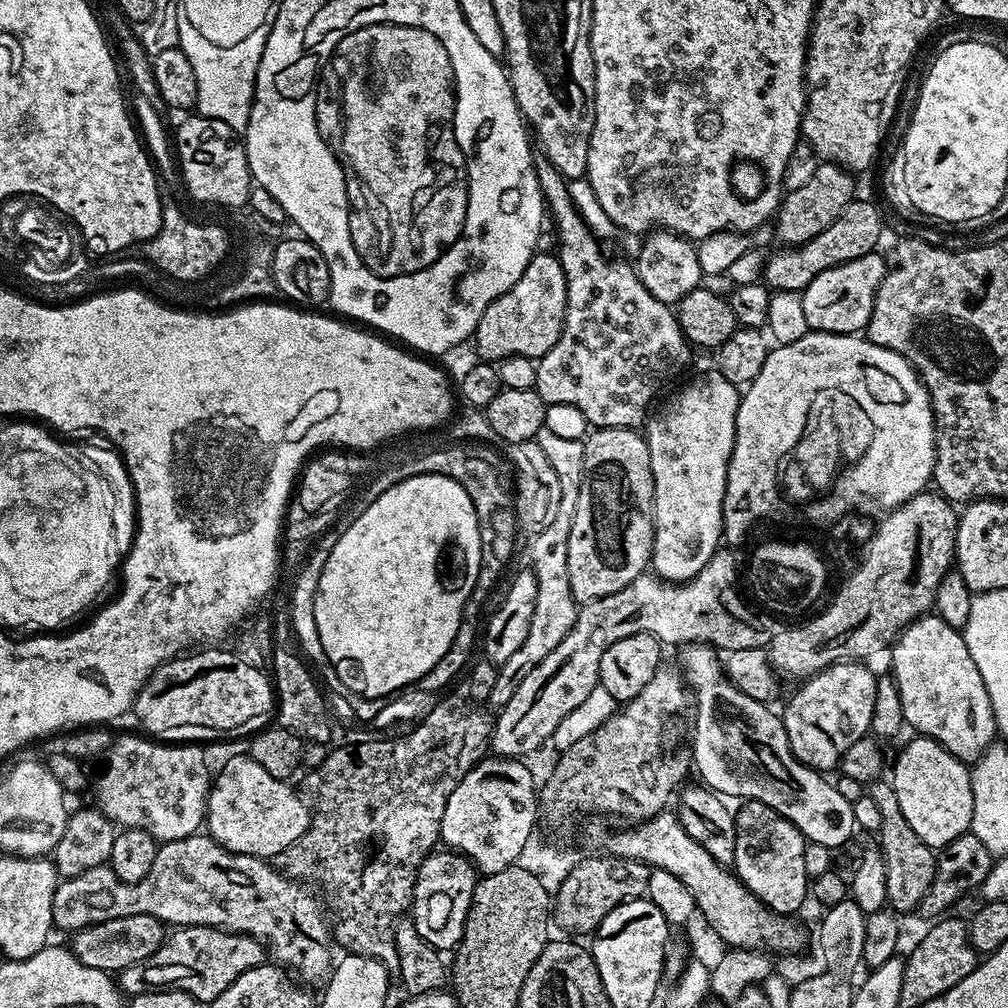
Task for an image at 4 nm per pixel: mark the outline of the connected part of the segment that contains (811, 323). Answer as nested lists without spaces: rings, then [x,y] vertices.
[[[873,250],[862,254],[862,258],[854,258],[830,270],[822,270],[822,274],[818,274],[818,278],[814,278],[814,282],[804,288],[802,310],[806,313],[806,322],[811,331],[850,336],[867,329],[878,286],[882,286],[882,278],[888,273],[885,257],[880,257],[878,253]]]

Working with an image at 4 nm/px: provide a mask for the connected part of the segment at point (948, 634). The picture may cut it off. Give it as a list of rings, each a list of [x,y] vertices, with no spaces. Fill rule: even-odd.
[[[925,614],[919,616],[896,637],[891,645],[891,652],[890,675],[896,679],[902,698],[905,725],[909,729],[913,728],[913,733],[938,741],[946,751],[954,754],[954,758],[964,761],[969,766],[975,764],[997,739],[998,733],[994,722],[994,706],[990,706],[990,694],[986,694],[986,682],[982,682],[978,666],[974,666],[974,658],[970,658],[970,650],[966,650],[961,629],[951,628],[938,615]]]

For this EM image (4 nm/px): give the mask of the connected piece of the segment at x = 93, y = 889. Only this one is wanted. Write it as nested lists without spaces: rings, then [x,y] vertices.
[[[197,834],[161,843],[156,850],[154,866],[150,866],[150,874],[146,874],[142,882],[122,882],[108,864],[94,866],[94,870],[86,870],[86,874],[61,879],[54,890],[52,922],[57,929],[61,928],[65,934],[71,934],[91,924],[106,922],[110,918],[130,918],[130,914],[150,914],[165,926],[197,924],[203,928],[243,932],[244,935],[252,936],[259,944],[264,945],[267,955],[279,967],[291,970],[301,981],[320,979],[323,981],[334,964],[334,959],[332,960],[334,932],[330,927],[330,920],[324,917],[324,908],[320,905],[319,898],[312,896],[311,891],[313,892],[313,889],[301,881],[289,880],[267,859],[231,852],[211,836]]]

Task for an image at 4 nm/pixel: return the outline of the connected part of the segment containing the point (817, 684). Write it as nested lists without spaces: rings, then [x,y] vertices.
[[[841,662],[825,668],[822,674],[809,676],[799,685],[800,689],[788,700],[782,711],[784,727],[788,730],[788,741],[798,759],[803,764],[810,764],[817,770],[835,769],[840,760],[866,735],[872,727],[874,714],[874,694],[876,693],[876,676],[864,662]]]

